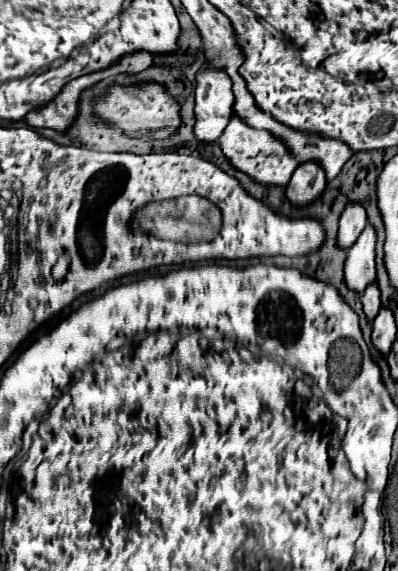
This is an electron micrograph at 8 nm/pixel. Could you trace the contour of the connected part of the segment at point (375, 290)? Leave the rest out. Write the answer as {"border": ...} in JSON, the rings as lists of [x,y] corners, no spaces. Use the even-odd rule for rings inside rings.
{"border":[[[377,283],[367,285],[367,289],[363,291],[363,297],[361,297],[361,303],[363,303],[365,315],[373,321],[377,317],[379,307],[381,307],[381,291],[379,291],[379,285]]]}

